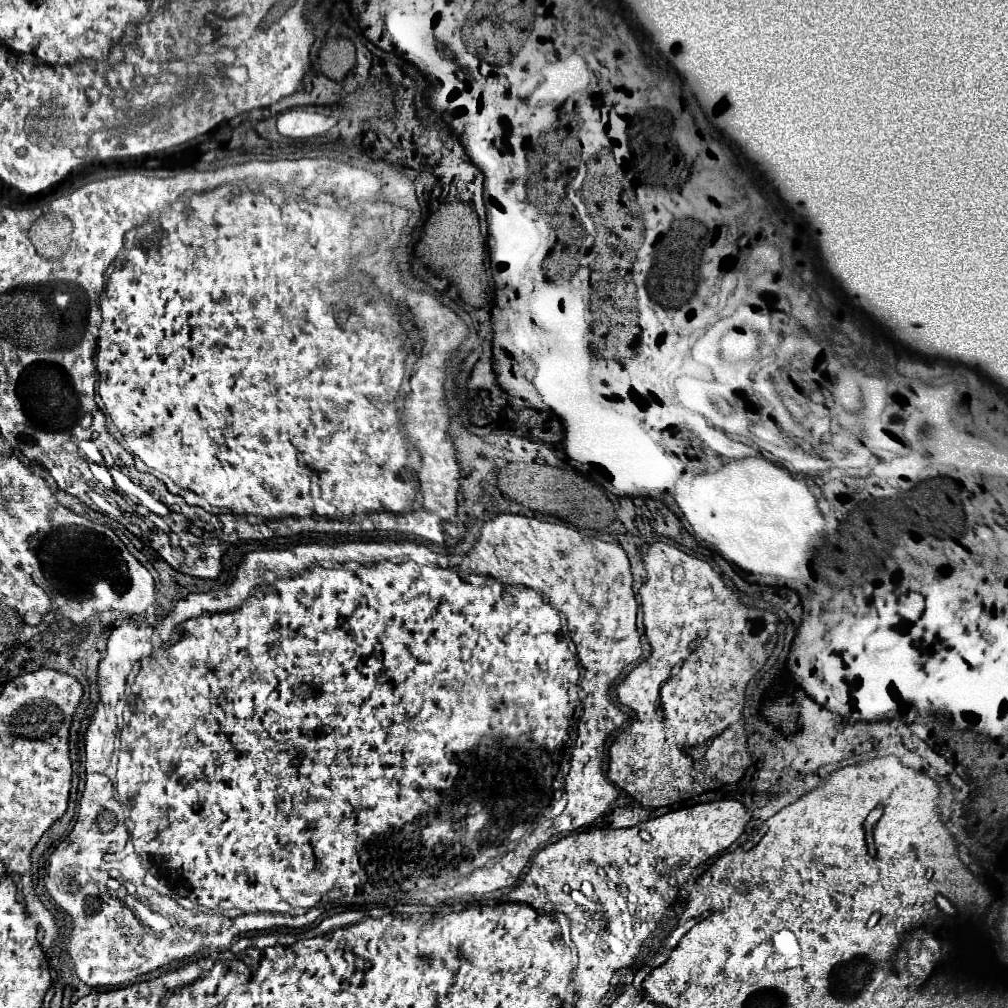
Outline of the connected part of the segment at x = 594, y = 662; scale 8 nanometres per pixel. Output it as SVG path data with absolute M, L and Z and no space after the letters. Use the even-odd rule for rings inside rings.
M499 514L499 516L493 516L492 519L483 524L477 543L467 553L466 561L470 570L473 573L481 572L485 576L458 572L457 568L459 559L461 564L461 557L456 557L455 568L453 566L451 568L419 566L419 564L415 564L415 560L412 560L414 562L403 562L403 564L391 564L391 562L387 562L387 564L377 564L377 566L365 566L358 562L335 564L335 566L325 564L327 558L331 558L331 548L337 548L337 546L339 544L309 543L299 544L287 550L261 549L252 551L251 554L245 554L242 563L235 570L233 582L229 586L226 586L225 589L189 594L184 599L179 600L174 609L166 618L160 620L156 626L139 626L133 620L129 620L129 622L117 626L111 632L109 644L107 644L107 656L99 662L99 694L101 694L101 700L99 700L97 710L95 710L95 714L91 718L91 724L89 724L89 728L85 732L87 782L85 782L83 796L79 800L79 818L77 818L73 830L69 832L69 836L49 854L49 864L45 860L45 890L57 902L57 906L61 910L65 910L71 916L71 920L73 920L73 930L71 930L69 944L67 944L67 954L69 954L69 958L73 962L73 968L75 968L79 980L85 982L87 986L121 986L121 984L129 984L137 976L153 972L157 968L163 968L163 966L171 964L171 962L175 962L175 960L185 960L185 958L197 954L203 948L227 950L231 946L231 940L235 936L251 932L251 930L261 930L263 932L263 930L281 928L281 926L302 929L307 924L313 924L328 909L327 906L314 908L313 906L317 906L319 902L325 902L325 900L327 902L329 900L337 900L341 896L363 894L365 898L373 898L377 902L377 906L387 906L387 898L395 898L395 896L401 898L401 896L413 894L419 900L435 900L437 904L453 905L458 901L467 901L467 898L478 898L485 893L493 892L493 890L499 890L499 888L505 888L505 886L513 886L517 882L521 870L527 866L527 862L531 858L531 852L537 846L541 846L541 842L547 842L555 834L567 834L567 832L573 832L573 830L577 830L581 826L591 824L597 816L609 812L611 804L615 802L617 788L603 774L601 756L605 754L605 740L607 740L607 736L613 730L617 730L621 724L627 722L627 714L623 714L617 706L613 706L613 702L609 697L609 689L611 688L611 684L613 684L613 680L623 672L625 666L629 666L631 662L635 662L635 660L641 658L641 642L639 642L639 632L637 632L637 626L635 626L635 616L637 616L639 604L637 604L637 600L633 596L633 590L631 590L631 586L633 586L631 562L629 562L627 552L619 544L615 544L615 542L603 542L603 540L593 538L593 536L585 536L579 530L575 530L575 528L563 524L563 522L543 522L543 520L527 518L527 516L521 516L521 514ZM579 698L583 705L583 716L581 716L579 726L577 726L577 734L579 734L577 736L577 746L573 746L573 754L571 754L571 760L568 762L571 768L569 768L569 772L564 777L564 791L555 791L553 790L553 760L555 760L555 774L557 774L557 772L561 772L563 758L567 756L569 730L575 724L575 716L573 714L575 714L575 706L579 704ZM517 766L519 766L519 800L517 800ZM507 800L517 800L517 816L519 816L519 824L512 826L510 829L507 826ZM295 908L312 909L305 912L303 916L283 915L291 912L291 910L295 910Z

